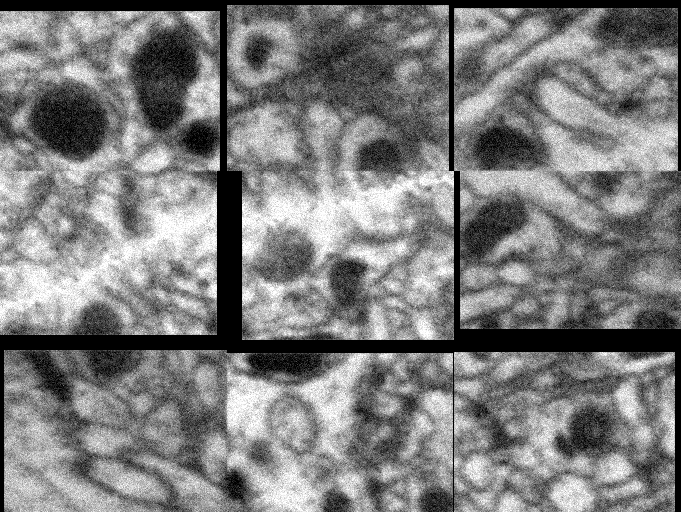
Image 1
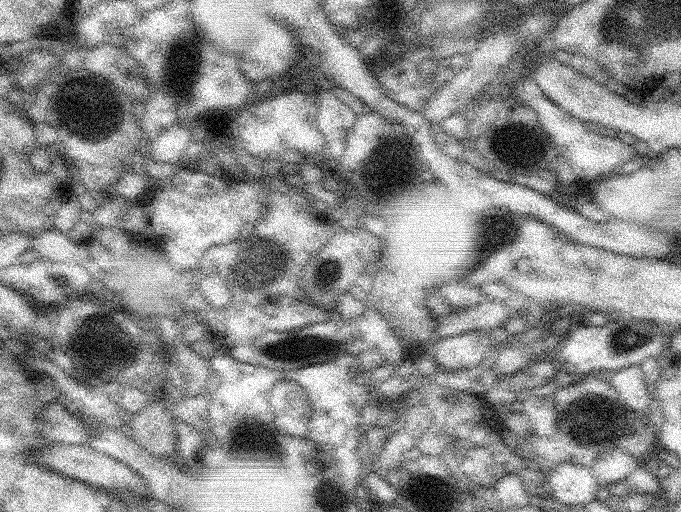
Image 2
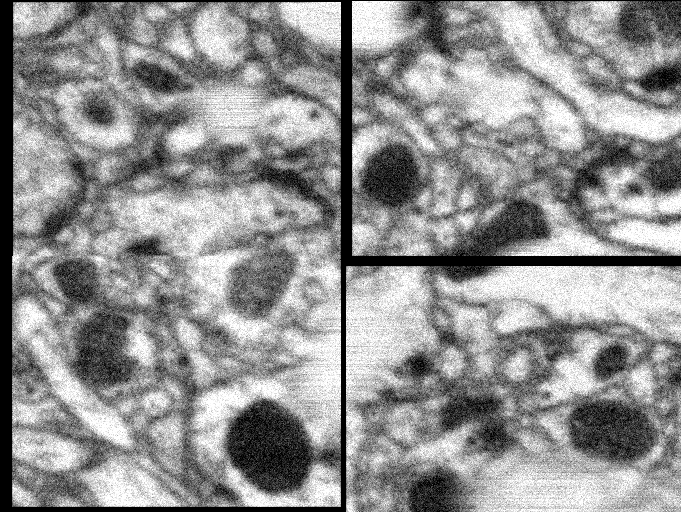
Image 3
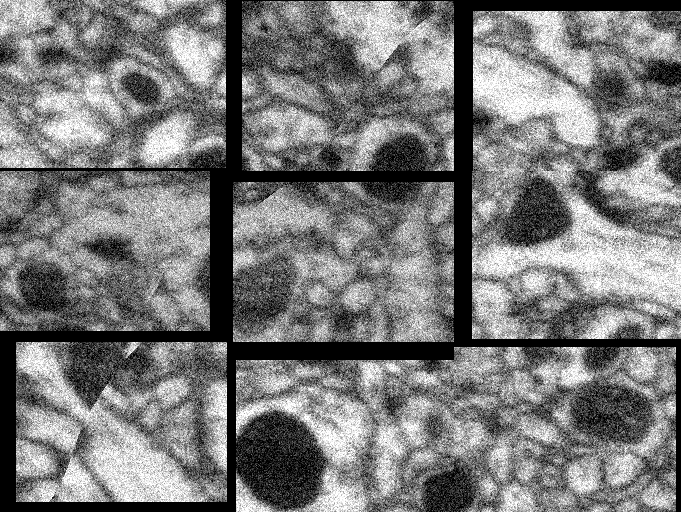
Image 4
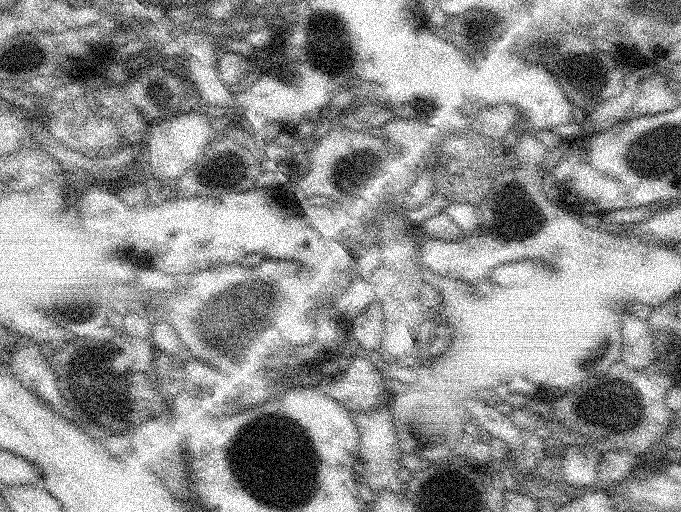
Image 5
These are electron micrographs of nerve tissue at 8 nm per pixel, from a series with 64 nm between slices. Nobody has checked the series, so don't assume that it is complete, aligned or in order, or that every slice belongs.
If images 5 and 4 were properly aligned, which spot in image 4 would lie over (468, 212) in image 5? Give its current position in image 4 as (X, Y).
(497, 212)

